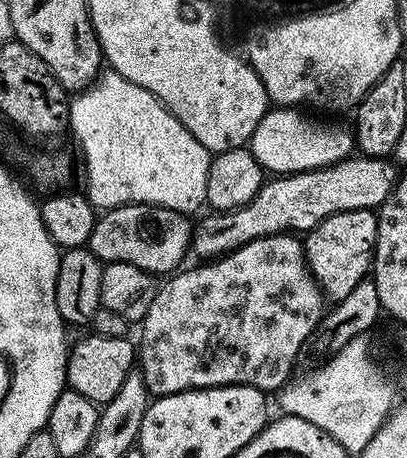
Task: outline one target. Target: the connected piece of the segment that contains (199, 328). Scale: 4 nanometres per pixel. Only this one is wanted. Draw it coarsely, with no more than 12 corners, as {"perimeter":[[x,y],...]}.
{"perimeter":[[292,233],[162,285],[150,395],[280,391],[327,298]]}

